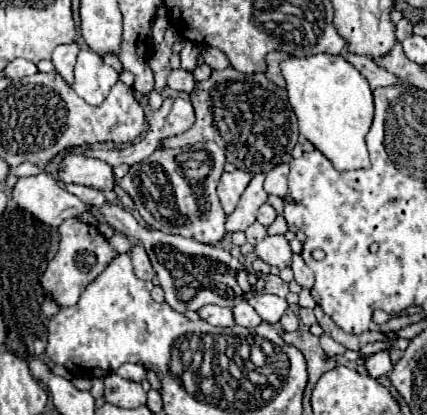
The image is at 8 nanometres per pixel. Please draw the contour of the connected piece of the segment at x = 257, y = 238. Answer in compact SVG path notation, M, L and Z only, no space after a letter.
M254 222L246 228L246 238L250 244L260 244L264 238L266 238L266 226L262 226L260 222Z

